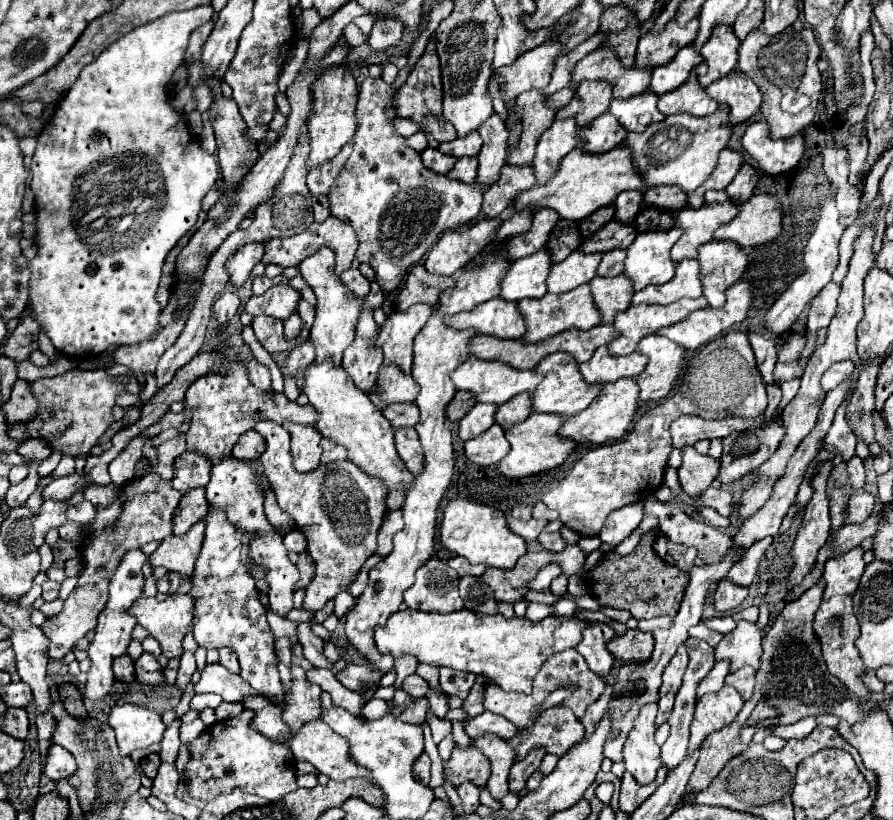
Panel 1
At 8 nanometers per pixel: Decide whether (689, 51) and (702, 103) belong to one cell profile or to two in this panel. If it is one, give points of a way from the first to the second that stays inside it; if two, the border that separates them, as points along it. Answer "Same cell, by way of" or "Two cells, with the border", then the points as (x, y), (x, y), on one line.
Two cells, with the border (659, 95), (667, 94), (682, 86), (690, 77), (693, 69), (704, 61)

